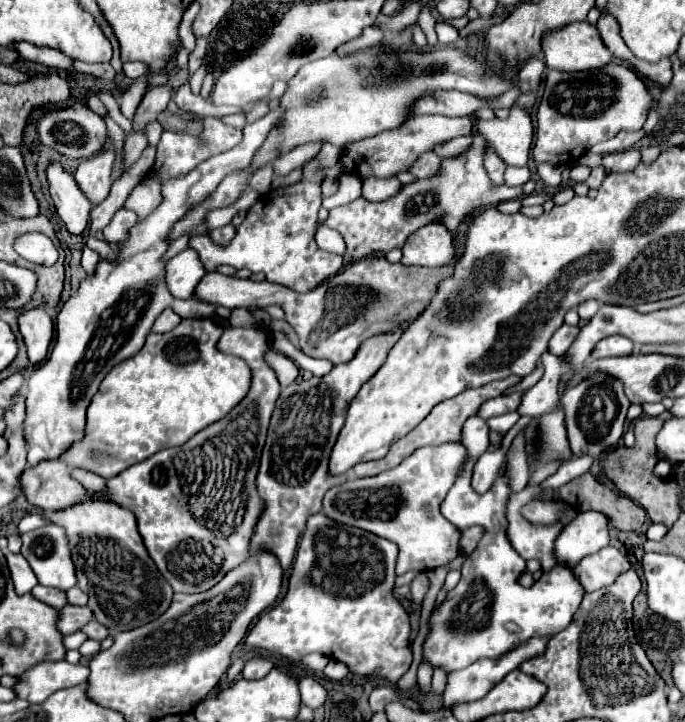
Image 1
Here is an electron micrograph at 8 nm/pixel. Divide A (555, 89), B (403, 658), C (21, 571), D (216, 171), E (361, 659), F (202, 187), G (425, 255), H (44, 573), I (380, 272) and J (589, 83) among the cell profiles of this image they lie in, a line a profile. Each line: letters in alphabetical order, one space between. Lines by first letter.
A J
B E
C
D F
G
H
I

